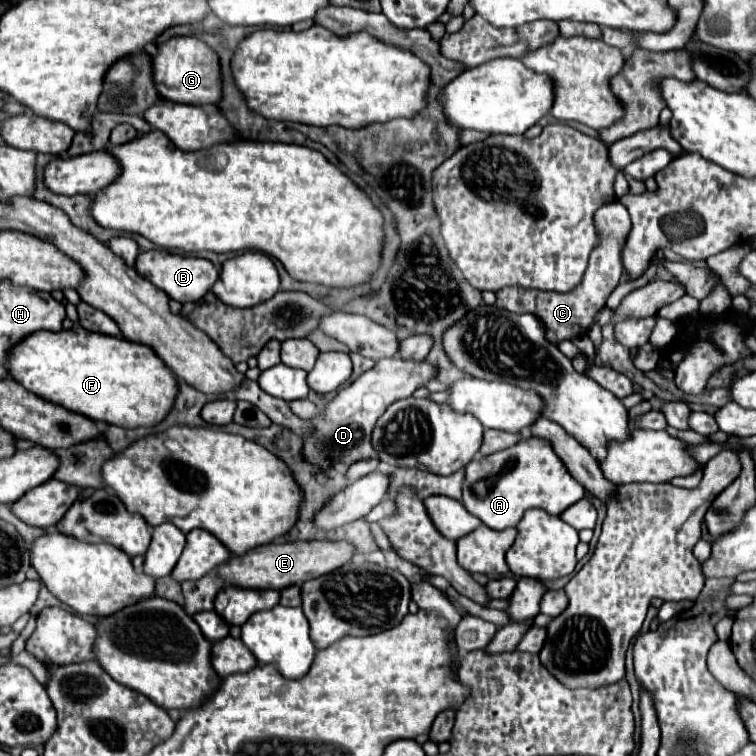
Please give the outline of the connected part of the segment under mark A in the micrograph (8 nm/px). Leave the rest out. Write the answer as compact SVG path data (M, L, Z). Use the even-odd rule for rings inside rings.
M534 435L518 441L518 445L512 445L510 449L470 461L470 465L466 465L462 487L464 507L486 527L496 531L516 527L524 511L532 507L544 509L550 515L560 515L584 495L584 487L568 473L552 445L546 439Z

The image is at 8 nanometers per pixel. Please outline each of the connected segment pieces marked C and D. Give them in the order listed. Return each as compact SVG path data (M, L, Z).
M612 201L608 205L602 205L596 213L594 213L594 227L598 231L598 245L594 247L594 251L590 253L588 259L588 269L580 281L578 287L574 287L572 291L566 293L556 293L556 291L536 291L536 289L522 289L522 287L506 287L496 291L496 303L498 307L510 311L510 313L534 313L542 325L544 325L544 333L546 339L554 345L572 339L572 337L580 337L586 335L590 325L594 323L596 313L606 305L606 299L610 297L610 293L616 289L620 275L622 275L622 261L620 261L620 251L622 251L622 243L626 241L626 235L630 231L630 221L626 217L626 207L618 201Z
M414 335L400 343L400 357L404 359L416 359L416 361L404 361L400 357L390 357L378 361L370 371L360 375L354 383L340 389L338 395L324 407L324 415L318 419L312 419L316 425L316 431L304 439L304 459L328 469L330 465L336 465L340 461L340 467L350 467L352 463L374 457L376 451L372 449L370 435L374 429L374 423L378 417L386 411L388 405L392 405L398 399L410 397L416 389L424 387L428 381L436 377L436 367L426 359L434 345L434 339L430 335Z

